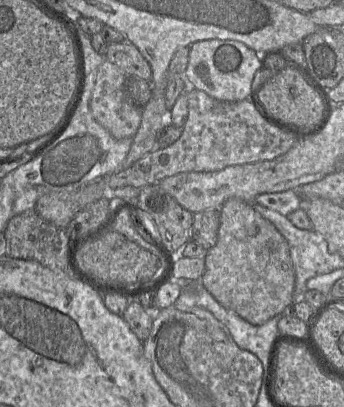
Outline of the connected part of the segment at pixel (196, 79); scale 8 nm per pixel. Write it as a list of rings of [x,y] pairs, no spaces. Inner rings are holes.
[[[205,40],[192,44],[189,49],[185,77],[196,90],[203,91],[208,96],[222,102],[249,101],[253,95],[254,81],[257,75],[263,71],[260,54],[236,40]]]

